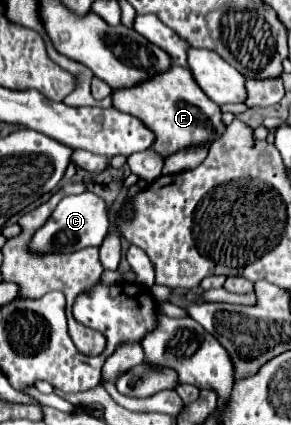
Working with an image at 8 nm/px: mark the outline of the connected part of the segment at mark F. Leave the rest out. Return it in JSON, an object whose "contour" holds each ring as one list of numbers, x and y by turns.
{"contour":[[172,66,168,74,160,74,160,78,152,78,152,82,146,82,144,86,114,90,112,98,114,108,136,116,148,130,154,132,156,142,152,142,150,150,160,154,164,160,178,150,212,144,226,130,220,106,202,92,188,68]]}

